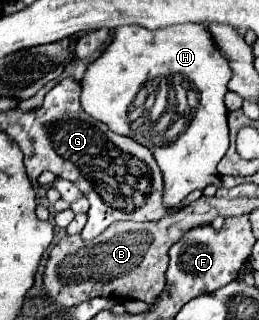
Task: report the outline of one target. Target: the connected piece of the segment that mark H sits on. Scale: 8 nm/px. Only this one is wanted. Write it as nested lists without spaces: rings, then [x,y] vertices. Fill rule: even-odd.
[[[174,24],[170,28],[158,28],[158,30],[146,30],[142,26],[122,26],[122,28],[114,30],[112,42],[104,48],[104,52],[84,72],[84,78],[80,80],[80,86],[82,86],[80,104],[82,104],[84,112],[94,116],[96,120],[102,120],[112,132],[122,134],[122,136],[132,136],[134,140],[138,136],[140,144],[150,148],[154,160],[158,162],[162,178],[164,178],[164,208],[172,210],[172,208],[182,208],[186,196],[194,190],[202,190],[208,184],[214,184],[218,188],[222,186],[216,166],[228,150],[228,126],[226,126],[228,110],[224,106],[224,94],[228,90],[226,88],[228,80],[230,80],[230,66],[228,66],[226,58],[216,50],[216,46],[210,38],[210,32],[204,26],[200,26],[200,24]],[[182,78],[190,80],[192,86],[196,88],[198,98],[200,98],[200,106],[196,108],[196,114],[190,120],[188,128],[172,144],[156,144],[154,138],[148,138],[148,136],[152,136],[150,134],[150,132],[154,132],[152,124],[156,124],[156,122],[146,122],[146,124],[134,128],[134,124],[128,122],[128,106],[134,102],[140,88],[166,86],[168,88],[168,106],[176,106],[176,108],[166,108],[166,112],[176,110],[180,116],[184,116],[186,102],[178,102],[178,94],[180,94],[178,90],[182,90],[182,88],[186,90],[186,84],[182,84]]]

